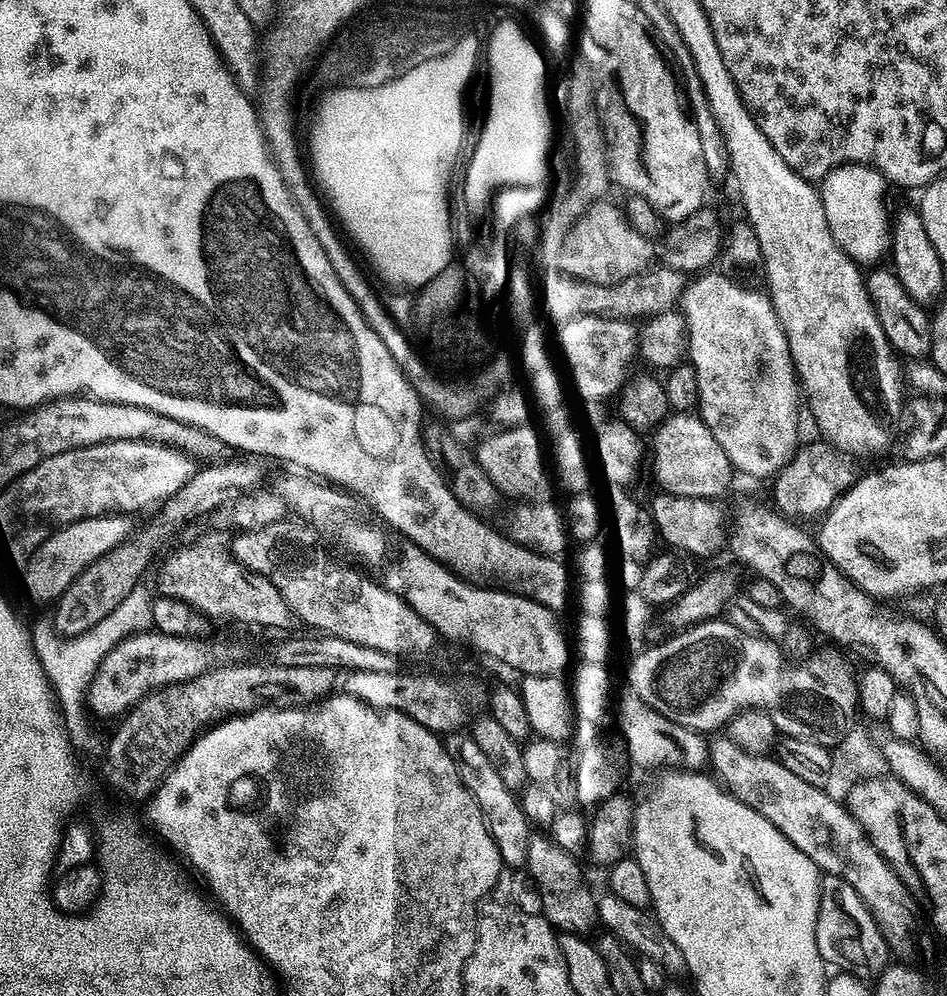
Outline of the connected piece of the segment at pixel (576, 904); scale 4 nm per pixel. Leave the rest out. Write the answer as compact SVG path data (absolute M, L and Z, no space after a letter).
M548 834L529 835L526 846L526 858L523 867L528 868L532 880L536 883L536 892L540 895L540 908L543 919L560 932L574 932L588 934L592 927L597 927L596 914L597 899L592 896L584 876L580 873L580 864L573 853L558 846Z

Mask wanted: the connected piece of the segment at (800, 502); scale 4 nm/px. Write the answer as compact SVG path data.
M827 442L819 443L808 445L805 443L793 456L792 461L774 477L776 483L772 488L772 496L776 499L774 507L780 515L796 522L805 522L804 520L810 519L811 516L823 517L850 484L848 468L842 461L836 460L833 464L828 464L834 455L832 445Z

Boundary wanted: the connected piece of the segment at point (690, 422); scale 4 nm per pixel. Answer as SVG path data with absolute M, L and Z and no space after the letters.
M677 411L660 421L656 437L650 440L650 464L656 471L656 480L665 493L682 497L720 498L728 488L733 464L729 462L723 441L695 413Z

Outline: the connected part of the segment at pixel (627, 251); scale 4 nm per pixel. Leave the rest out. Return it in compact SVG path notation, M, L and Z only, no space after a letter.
M602 199L590 205L564 240L567 273L577 279L594 281L598 285L614 285L622 278L644 271L651 265L654 250L651 237L635 230L627 213Z

